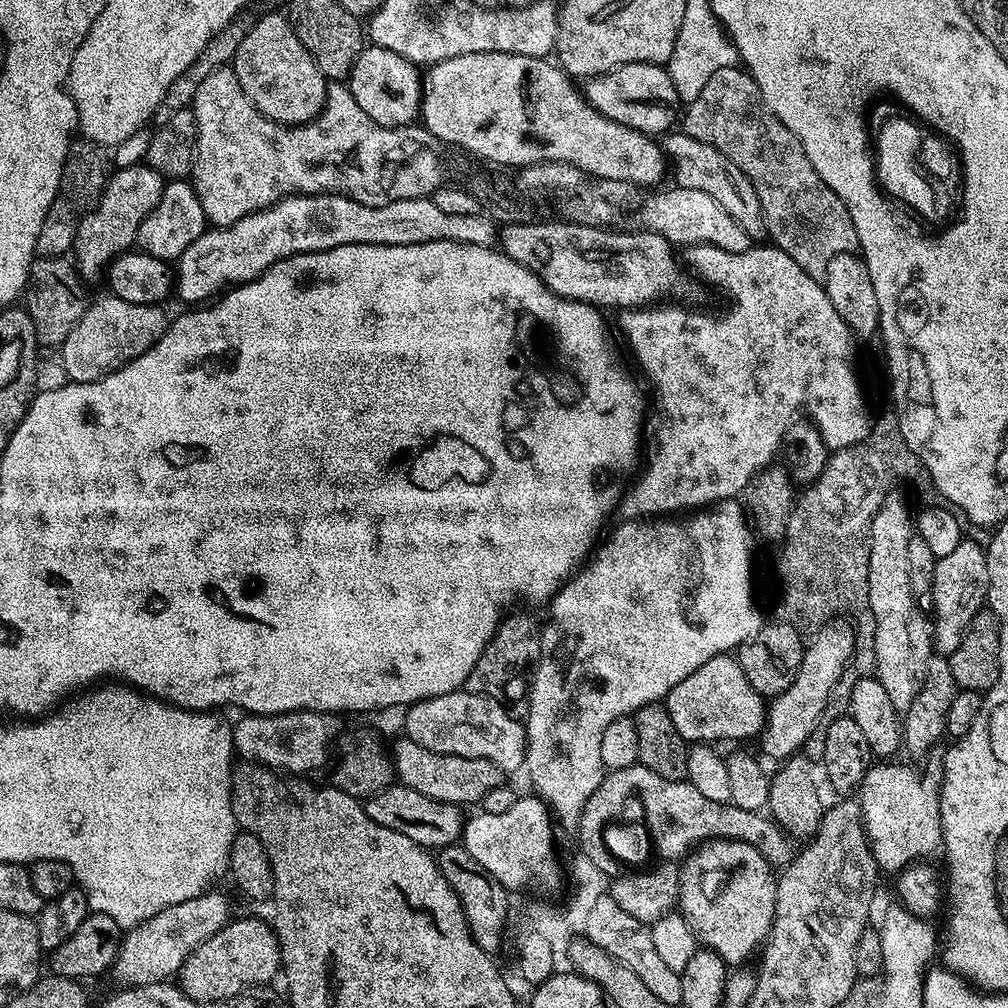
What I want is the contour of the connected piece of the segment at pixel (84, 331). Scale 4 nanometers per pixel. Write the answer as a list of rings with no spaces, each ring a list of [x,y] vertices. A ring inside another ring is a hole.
[[[104,294],[101,300],[87,305],[78,322],[64,339],[64,372],[69,381],[85,384],[101,380],[104,376],[126,367],[131,360],[146,354],[162,338],[168,327],[169,317],[164,317],[163,307],[154,304],[126,302],[111,294]]]

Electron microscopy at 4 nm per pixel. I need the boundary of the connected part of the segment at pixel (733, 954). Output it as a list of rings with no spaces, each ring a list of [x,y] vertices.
[[[705,840],[683,857],[678,868],[678,911],[703,947],[717,952],[729,966],[736,966],[763,945],[772,929],[776,905],[777,873],[772,873],[769,857],[741,840]]]

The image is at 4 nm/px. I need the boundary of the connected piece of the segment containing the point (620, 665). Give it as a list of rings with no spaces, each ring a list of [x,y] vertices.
[[[735,499],[721,500],[720,503],[705,507],[703,510],[693,511],[691,514],[685,515],[683,518],[636,518],[640,520],[628,520],[625,524],[620,524],[612,532],[612,537],[608,541],[603,541],[602,547],[596,555],[593,555],[591,559],[587,561],[586,566],[581,567],[579,571],[575,573],[565,583],[564,587],[552,597],[550,601],[550,607],[552,607],[552,617],[548,620],[548,625],[545,623],[542,628],[542,635],[540,638],[540,658],[536,662],[535,669],[530,677],[530,691],[528,693],[528,714],[526,717],[526,735],[528,737],[528,747],[524,749],[524,767],[523,771],[528,772],[528,780],[533,784],[535,795],[539,796],[545,804],[549,805],[553,813],[556,812],[560,816],[572,816],[572,818],[579,817],[580,811],[586,806],[586,802],[590,798],[590,794],[594,794],[594,790],[598,790],[600,785],[603,784],[606,775],[606,769],[602,762],[602,734],[606,730],[606,726],[610,726],[610,722],[614,722],[618,718],[623,716],[632,716],[638,709],[647,704],[654,704],[663,701],[667,697],[668,691],[674,686],[678,686],[678,682],[682,682],[682,678],[690,678],[690,674],[694,674],[694,670],[698,670],[698,666],[702,666],[706,662],[710,662],[710,658],[715,656],[723,656],[731,653],[733,650],[739,649],[741,644],[745,644],[746,641],[752,637],[759,629],[762,623],[762,617],[760,612],[756,609],[756,604],[752,601],[752,536],[750,531],[749,521],[746,519],[746,512],[739,503],[736,505]]]

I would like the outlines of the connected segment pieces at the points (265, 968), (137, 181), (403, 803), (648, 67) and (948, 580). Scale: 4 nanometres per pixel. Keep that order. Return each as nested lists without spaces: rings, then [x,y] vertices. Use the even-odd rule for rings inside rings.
[[[236,920],[225,924],[218,934],[206,938],[181,965],[178,973],[178,987],[191,1000],[197,1000],[201,1006],[210,1006],[219,1000],[230,1000],[239,996],[245,990],[252,990],[255,984],[264,984],[267,980],[277,979],[281,971],[280,944],[276,940],[276,933],[271,923],[263,924],[260,920]]]
[[[147,163],[131,164],[129,168],[116,168],[109,175],[108,184],[95,208],[79,217],[76,237],[72,243],[76,271],[81,281],[96,280],[105,275],[106,269],[117,256],[123,256],[136,244],[136,231],[164,193],[165,179]]]
[[[393,782],[378,794],[367,797],[363,801],[366,814],[378,822],[378,826],[386,826],[386,830],[398,830],[398,834],[406,834],[410,842],[419,844],[421,848],[439,850],[455,844],[461,839],[466,816],[457,805],[438,802],[426,794],[418,794],[418,790],[407,788],[405,784]]]
[[[656,62],[646,64],[621,64],[603,76],[593,76],[583,85],[582,95],[588,105],[606,118],[618,122],[622,126],[630,126],[639,132],[664,134],[677,123],[678,109],[682,101],[675,92],[675,84],[671,80],[667,67]]]
[[[964,538],[950,554],[937,559],[933,572],[930,599],[936,611],[932,627],[932,643],[940,654],[951,654],[962,640],[962,634],[970,626],[974,614],[978,614],[986,604],[988,591],[988,571],[986,552],[970,538]]]

